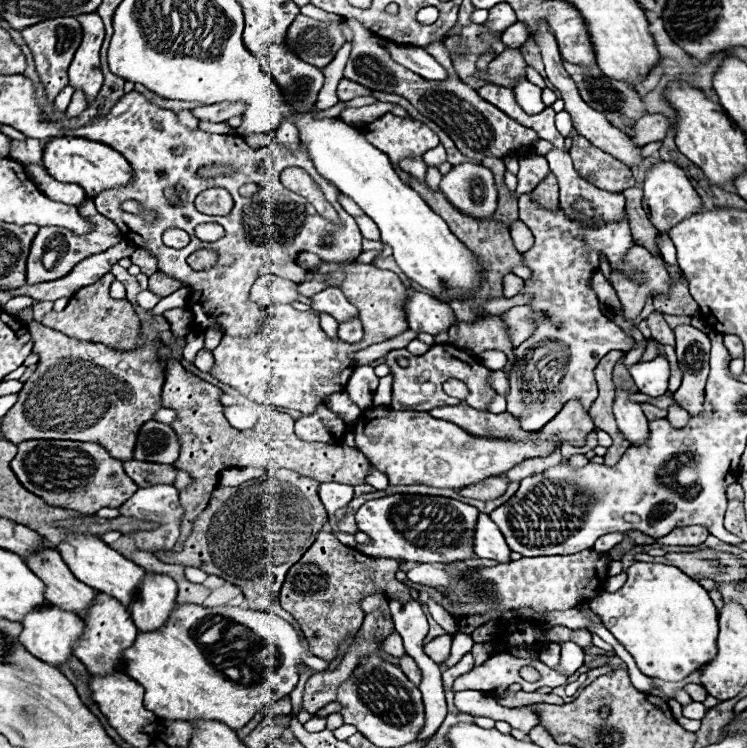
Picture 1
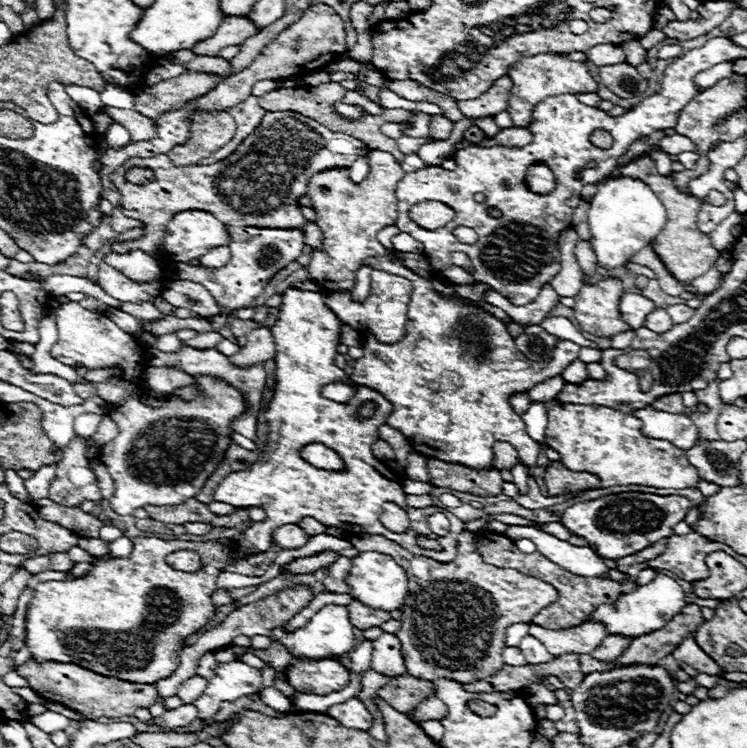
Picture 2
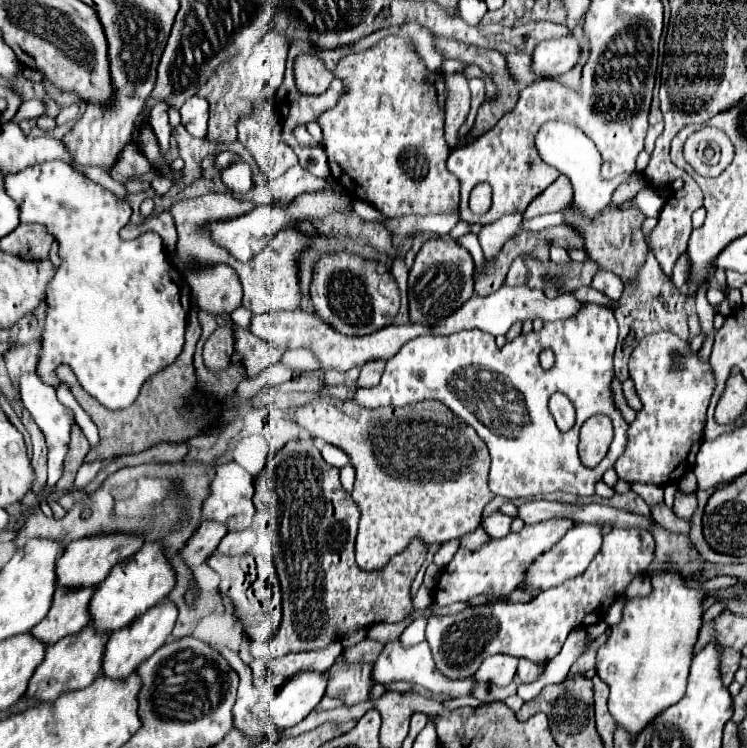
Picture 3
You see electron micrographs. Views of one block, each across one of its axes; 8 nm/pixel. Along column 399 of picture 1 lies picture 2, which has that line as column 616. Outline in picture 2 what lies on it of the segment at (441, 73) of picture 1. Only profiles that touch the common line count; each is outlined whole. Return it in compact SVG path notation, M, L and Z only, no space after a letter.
M598 44L598 46L592 46L590 50L586 50L584 54L596 66L610 66L610 64L618 64L618 62L626 60L624 50L618 44Z

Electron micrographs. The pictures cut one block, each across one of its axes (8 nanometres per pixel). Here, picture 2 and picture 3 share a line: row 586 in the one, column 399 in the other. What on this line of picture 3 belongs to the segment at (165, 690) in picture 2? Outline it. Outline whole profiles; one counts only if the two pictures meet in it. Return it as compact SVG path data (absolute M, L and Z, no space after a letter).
M348 252L324 254L316 262L310 298L316 314L334 330L348 336L366 336L390 326L394 324L394 316L400 310L400 292L390 268Z

